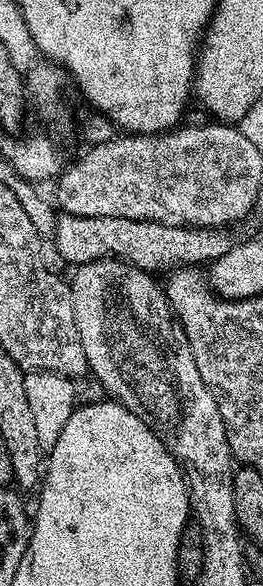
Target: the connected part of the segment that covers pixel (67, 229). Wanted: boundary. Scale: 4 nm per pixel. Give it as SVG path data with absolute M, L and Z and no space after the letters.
M60 213L57 218L56 249L61 259L69 261L72 267L91 261L123 259L137 269L172 271L177 267L188 267L184 265L200 265L203 261L211 263L230 248L230 241L220 231L170 227L157 221L131 221L125 217L83 217Z

